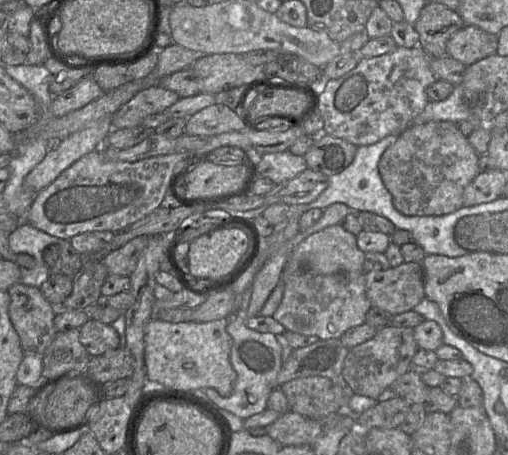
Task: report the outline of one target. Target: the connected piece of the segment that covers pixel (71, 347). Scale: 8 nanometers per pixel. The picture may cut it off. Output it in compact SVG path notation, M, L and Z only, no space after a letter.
M79 328L57 332L42 355L42 378L87 374L90 358L80 342Z

